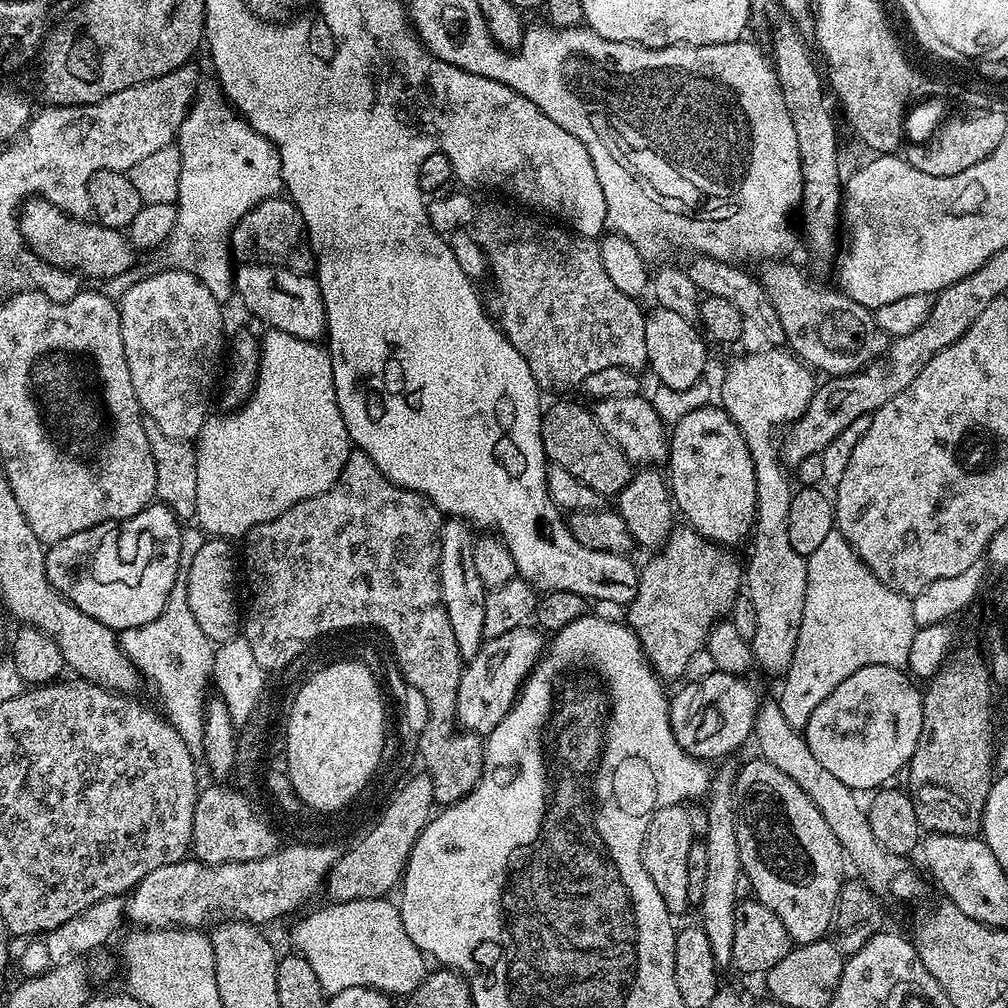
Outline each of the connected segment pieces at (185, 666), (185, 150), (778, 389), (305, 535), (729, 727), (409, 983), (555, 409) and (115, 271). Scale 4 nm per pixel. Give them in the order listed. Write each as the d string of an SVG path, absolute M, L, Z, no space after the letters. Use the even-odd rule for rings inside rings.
M187 575L177 576L174 590L170 590L170 598L166 602L162 614L158 614L158 618L154 618L154 622L146 622L146 626L123 629L119 633L118 639L120 649L128 655L128 661L136 667L137 672L147 683L149 680L156 687L156 692L160 695L160 704L164 707L163 715L168 723L174 726L174 730L178 730L182 742L186 742L192 757L200 762L204 759L204 706L206 697L209 695L207 692L210 692L214 644L213 641L206 638L206 634L202 634L202 628L198 626L198 622L194 622L194 614L190 614L190 602L186 598L187 585Z
M201 83L192 108L186 114L178 133L178 149L181 156L181 177L178 180L178 196L188 196L188 204L177 207L176 225L164 252L165 269L178 268L198 278L214 294L214 298L227 302L234 296L234 257L232 254L232 231L234 226L254 206L272 196L281 195L284 179L282 162L276 149L262 134L258 134L243 116L224 98L215 83Z
M780 346L765 349L765 352L738 357L725 370L720 388L718 384L718 404L736 423L738 430L742 430L742 438L746 438L746 446L754 462L756 518L750 533L752 553L748 560L746 556L744 574L746 599L754 606L754 614L758 618L758 626L750 642L752 658L757 669L780 678L792 665L794 650L798 646L798 630L802 626L806 606L808 561L790 543L790 502L794 484L782 459L776 427L779 424L791 426L802 415L806 406L810 406L818 380L815 380L817 377L813 369L791 351Z
M353 450L349 452L348 457L346 458L346 466L342 466L342 474L338 474L338 478L334 482L334 486L330 486L330 490L326 490L322 494L318 494L314 498L306 498L302 502L298 502L294 506L290 506L290 510L286 510L282 514L278 514L278 518L274 518L270 522L262 522L261 524L255 524L250 531L248 531L248 535L243 537L242 544L244 544L244 560L242 556L242 580L243 583L246 584L249 581L252 581L253 585L253 605L252 609L248 610L246 608L243 609L242 612L242 627L245 628L248 632L249 640L252 641L253 651L256 653L256 659L260 660L260 663L268 665L268 667L275 667L276 665L284 664L285 660L291 660L295 647L298 646L298 641L306 640L308 637L312 637L316 634L316 632L320 631L328 631L329 627L332 628L341 628L344 625L349 624L381 624L383 628L388 629L388 632L392 634L392 640L395 641L397 652L400 655L400 662L403 664L403 673L411 677L411 682L413 684L417 684L420 688L423 688L424 695L428 698L428 704L431 705L429 708L429 720L425 724L425 729L422 730L420 747L419 747L419 755L422 757L422 762L424 760L424 764L426 767L427 775L432 777L432 785L434 786L434 801L437 805L447 806L449 804L457 804L460 800L464 799L465 796L471 792L472 787L476 785L476 783L480 780L480 775L484 773L484 746L485 741L481 739L481 737L477 736L475 732L465 732L463 730L458 731L458 725L456 722L456 695L458 694L458 682L460 681L461 674L464 673L464 666L466 663L465 657L461 656L460 651L458 650L458 642L454 642L454 629L450 626L450 618L446 612L446 606L442 600L442 594L440 593L440 526L442 523L442 513L439 508L434 506L434 502L430 502L430 498L426 498L420 492L415 492L414 490L410 490L409 488L403 488L402 486L398 486L394 481L390 478L386 478L382 474L382 470L378 470L378 466L374 466L374 462L365 452L361 452L359 450Z
M711 672L699 682L689 683L689 688L680 688L671 693L668 702L670 726L678 746L686 754L705 762L720 760L736 752L753 735L752 727L762 696L756 693L751 679L725 672Z
M391 899L351 900L345 904L325 903L325 908L309 914L296 924L292 944L310 962L325 993L340 992L350 986L376 988L396 998L407 997L424 981L426 957L406 934L399 907Z
M560 398L557 404L547 405L542 422L544 453L552 464L570 470L578 482L590 486L601 498L615 497L632 480L634 466L622 454L622 450L604 433L591 411L580 404Z
M43 198L23 201L18 212L20 233L24 236L25 244L47 264L69 269L84 278L101 276L101 281L104 282L135 269L138 252L123 231L76 219L80 218L70 218L69 213L62 211L58 204L52 204Z

